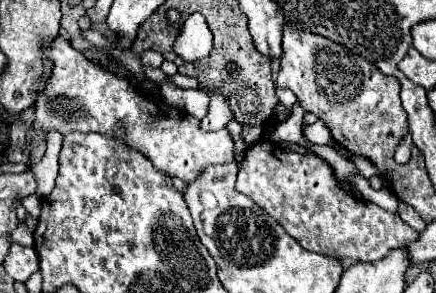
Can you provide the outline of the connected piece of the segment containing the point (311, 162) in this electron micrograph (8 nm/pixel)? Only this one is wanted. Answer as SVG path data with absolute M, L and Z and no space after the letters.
M259 140L247 148L235 186L267 210L267 214L271 214L305 250L323 256L377 262L379 258L385 258L389 250L401 248L417 238L417 232L397 214L391 214L377 204L353 198L339 188L329 162L313 153L285 151L273 142Z

